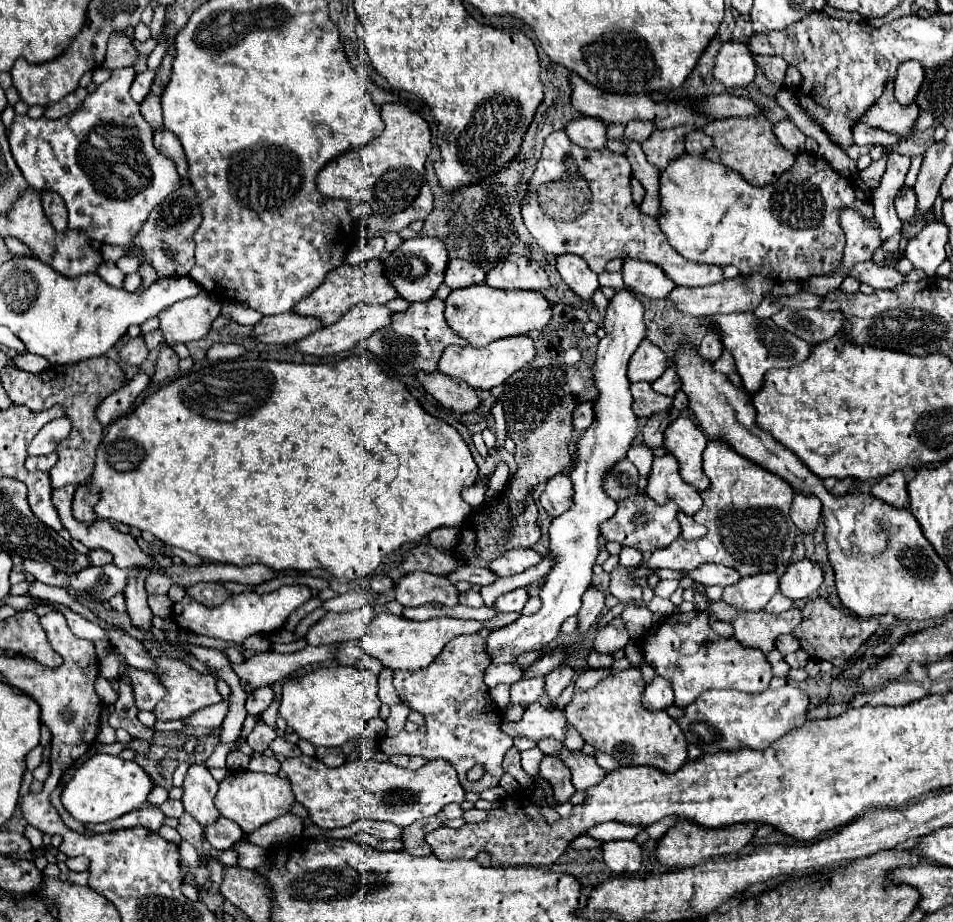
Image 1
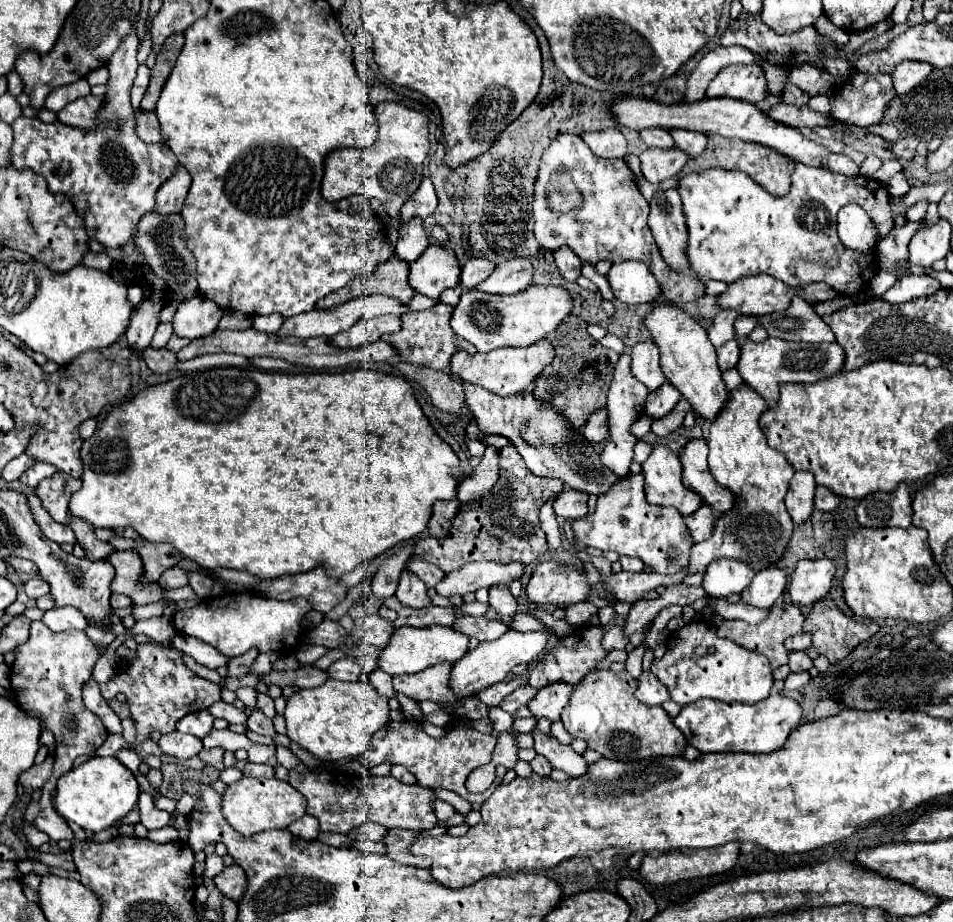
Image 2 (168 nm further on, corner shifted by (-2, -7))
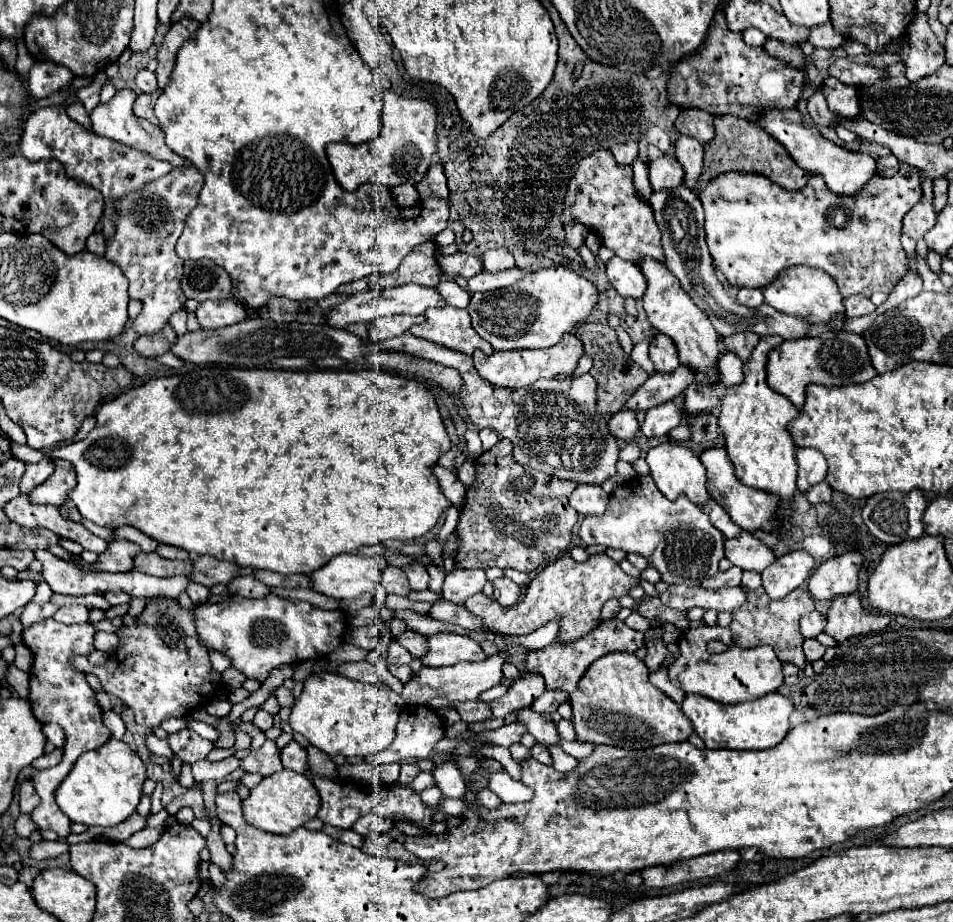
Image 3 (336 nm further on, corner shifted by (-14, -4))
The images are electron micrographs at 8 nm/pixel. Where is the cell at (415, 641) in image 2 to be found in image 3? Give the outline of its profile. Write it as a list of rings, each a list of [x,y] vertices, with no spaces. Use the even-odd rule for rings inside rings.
[[[438,632],[438,634],[426,636],[426,642],[428,642],[428,652],[424,654],[424,658],[420,658],[420,662],[424,666],[438,668],[438,666],[452,666],[462,660],[478,662],[478,660],[486,658],[482,648],[478,646],[478,642],[474,642],[466,634]]]

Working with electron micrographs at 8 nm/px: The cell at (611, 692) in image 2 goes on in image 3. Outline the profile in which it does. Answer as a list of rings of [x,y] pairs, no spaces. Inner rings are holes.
[[[628,652],[598,658],[588,668],[588,674],[580,678],[580,686],[570,694],[570,704],[574,712],[572,722],[582,742],[622,748],[634,748],[638,744],[660,746],[686,742],[694,732],[692,722],[688,722],[680,706],[648,682],[646,664]]]

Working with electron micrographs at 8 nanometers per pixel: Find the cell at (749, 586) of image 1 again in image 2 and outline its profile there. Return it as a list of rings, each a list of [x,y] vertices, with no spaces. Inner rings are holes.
[[[768,567],[754,575],[752,583],[742,591],[742,601],[760,609],[770,609],[784,593],[788,583],[786,569]]]

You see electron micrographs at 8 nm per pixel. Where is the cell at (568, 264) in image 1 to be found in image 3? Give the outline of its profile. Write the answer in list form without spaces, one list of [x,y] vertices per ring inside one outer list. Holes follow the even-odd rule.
[[[578,222],[566,224],[564,230],[566,230],[566,242],[568,242],[576,252],[580,252],[580,248],[582,248],[586,236],[588,236],[588,230],[586,230],[582,224],[578,224]]]

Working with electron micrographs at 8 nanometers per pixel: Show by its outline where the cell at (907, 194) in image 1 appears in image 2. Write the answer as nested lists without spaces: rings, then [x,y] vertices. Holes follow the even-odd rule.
[[[918,201],[912,207],[908,207],[906,215],[910,221],[920,221],[926,215],[926,209],[928,209],[928,201]]]

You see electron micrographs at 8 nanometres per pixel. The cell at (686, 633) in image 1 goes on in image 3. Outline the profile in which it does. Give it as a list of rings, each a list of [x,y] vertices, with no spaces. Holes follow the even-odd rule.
[[[706,626],[706,628],[686,630],[680,636],[678,646],[680,646],[680,656],[668,666],[668,678],[674,686],[684,690],[686,694],[700,694],[722,704],[738,704],[776,692],[782,686],[784,680],[782,662],[776,658],[774,650],[770,646],[756,646],[742,650],[732,642],[728,628]],[[710,640],[722,642],[726,650],[720,654],[708,652],[706,644]]]

